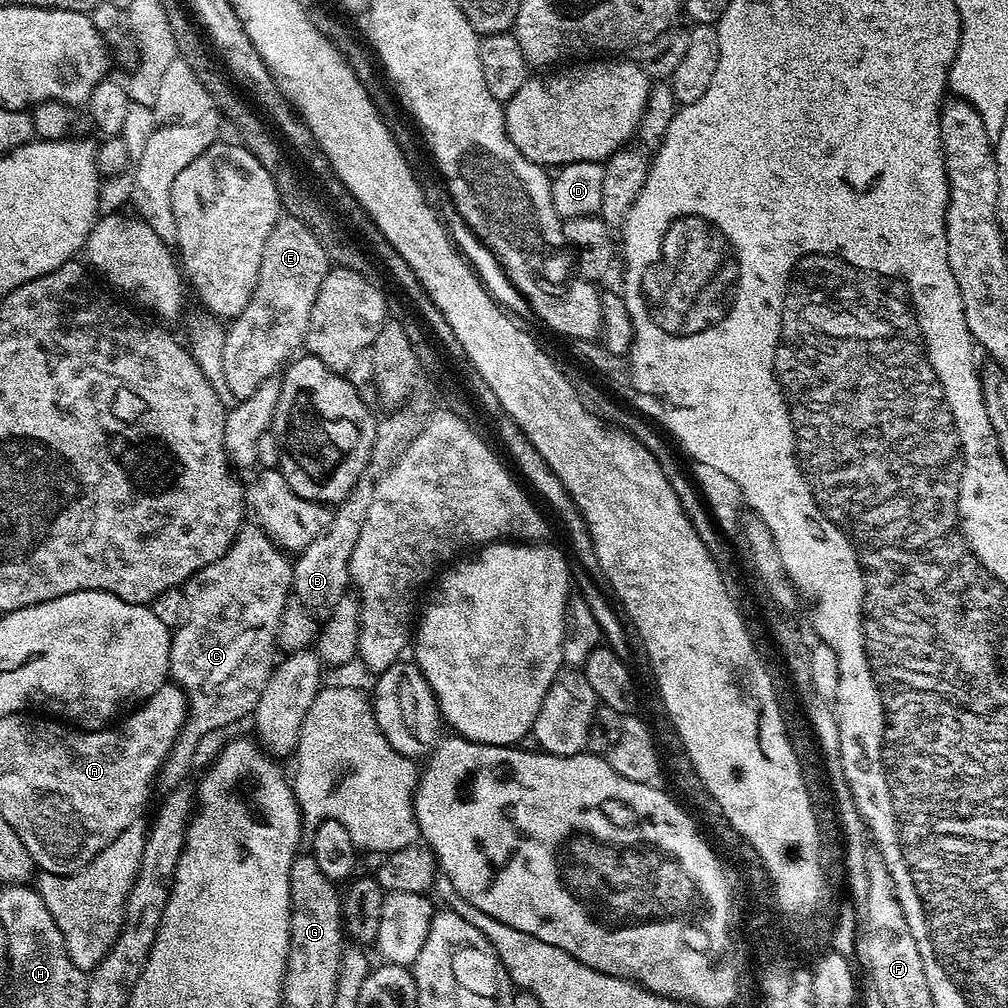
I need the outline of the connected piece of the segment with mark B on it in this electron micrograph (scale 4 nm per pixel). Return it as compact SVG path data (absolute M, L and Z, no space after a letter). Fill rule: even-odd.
M389 411L385 420L381 419L377 423L372 457L362 478L343 502L335 505L326 534L322 534L322 538L314 538L314 542L310 542L310 546L306 546L306 550L295 557L292 565L292 590L288 593L284 613L280 616L280 629L276 631L276 642L281 653L305 651L319 637L321 628L332 617L334 606L338 606L340 599L349 591L350 554L354 554L362 522L366 522L366 510L370 510L370 498L374 498L375 481L391 466L400 449L418 428L418 420L406 411Z

